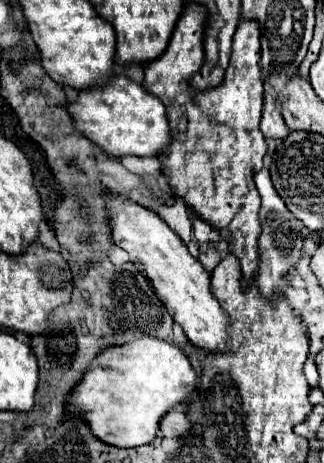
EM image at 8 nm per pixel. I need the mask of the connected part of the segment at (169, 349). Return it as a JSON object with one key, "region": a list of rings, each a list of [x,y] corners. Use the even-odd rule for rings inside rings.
{"region":[[[142,337],[108,347],[84,373],[68,407],[92,427],[92,435],[112,447],[140,447],[154,441],[158,423],[174,405],[182,403],[196,387],[196,373],[184,351],[164,339]]]}

